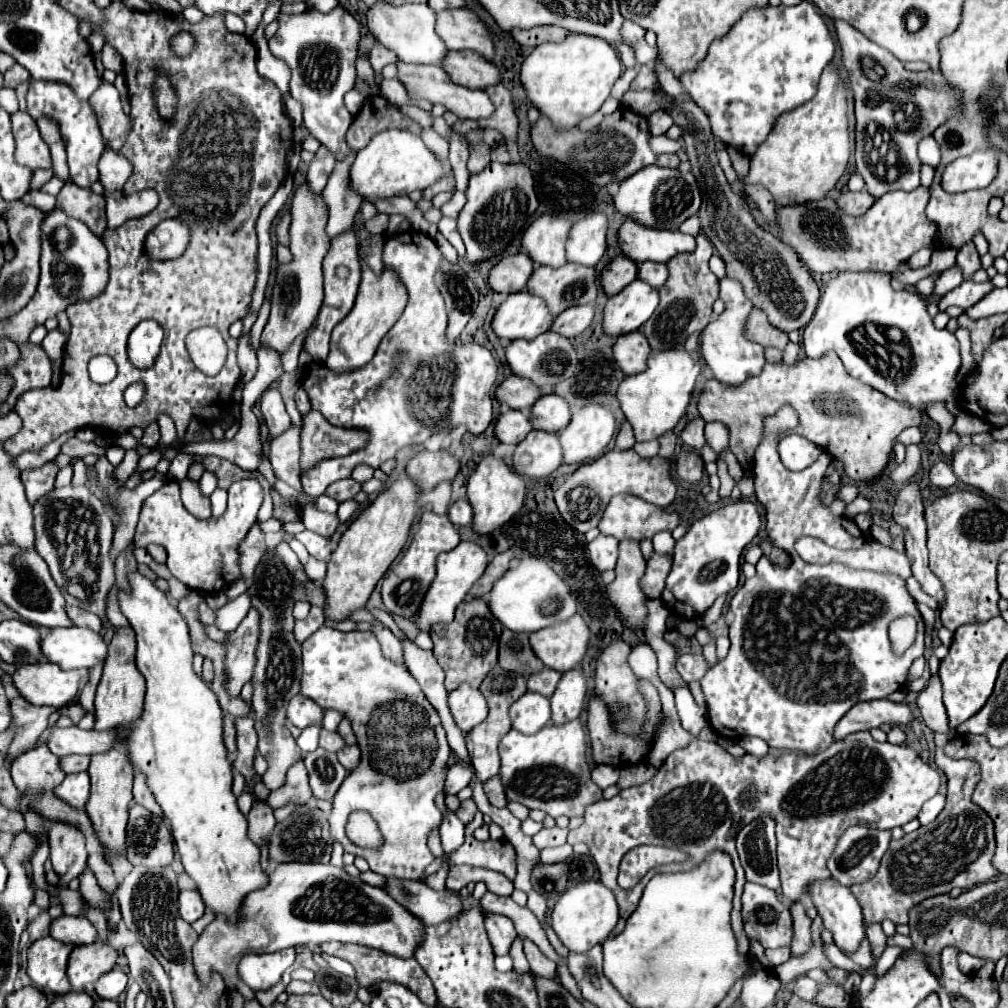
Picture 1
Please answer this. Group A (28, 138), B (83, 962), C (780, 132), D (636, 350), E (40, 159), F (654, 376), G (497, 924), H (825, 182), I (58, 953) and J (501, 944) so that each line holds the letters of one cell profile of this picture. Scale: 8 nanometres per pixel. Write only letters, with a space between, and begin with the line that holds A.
A E
B
C H
D
F
G J
I

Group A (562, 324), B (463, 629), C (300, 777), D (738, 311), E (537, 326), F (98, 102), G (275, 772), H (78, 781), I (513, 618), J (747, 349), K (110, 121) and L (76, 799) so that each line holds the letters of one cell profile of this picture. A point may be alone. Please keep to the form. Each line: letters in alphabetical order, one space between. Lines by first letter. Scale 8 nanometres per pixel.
A
B
C
D J
E
F K
G
H L
I

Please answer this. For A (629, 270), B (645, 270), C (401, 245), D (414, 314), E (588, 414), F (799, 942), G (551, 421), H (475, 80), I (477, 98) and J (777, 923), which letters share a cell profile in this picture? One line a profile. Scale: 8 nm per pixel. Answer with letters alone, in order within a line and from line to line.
A
B
C D
E
F
G
H
I
J

